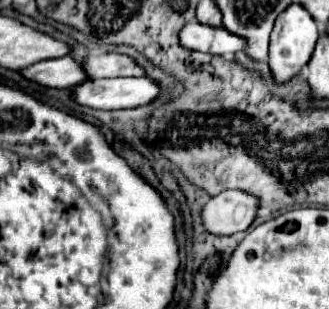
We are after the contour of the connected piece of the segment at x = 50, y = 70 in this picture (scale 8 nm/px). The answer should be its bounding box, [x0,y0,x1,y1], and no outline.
[20,55,90,89]

